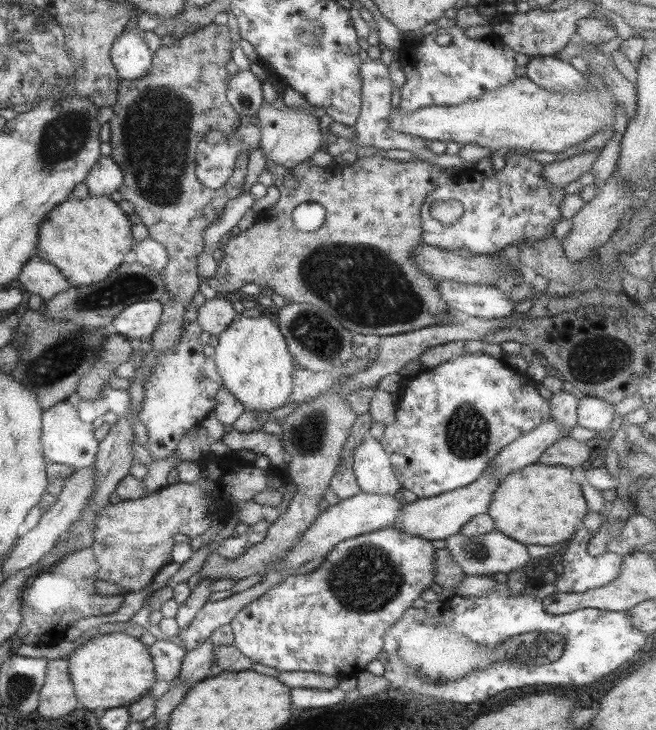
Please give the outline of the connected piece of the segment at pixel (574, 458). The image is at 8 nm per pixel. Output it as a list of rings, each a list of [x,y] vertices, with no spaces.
[[[569,436],[557,439],[551,443],[536,460],[536,463],[544,466],[563,466],[571,470],[582,467],[589,457],[591,448],[586,442],[577,441]]]

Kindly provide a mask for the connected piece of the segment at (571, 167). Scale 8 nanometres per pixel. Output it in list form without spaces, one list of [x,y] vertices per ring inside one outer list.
[[[601,148],[590,151],[581,150],[578,154],[566,159],[546,163],[543,165],[541,176],[543,176],[543,180],[547,184],[562,188],[569,182],[576,181],[582,174],[590,172],[591,166],[593,166],[593,162],[595,162],[600,150]]]

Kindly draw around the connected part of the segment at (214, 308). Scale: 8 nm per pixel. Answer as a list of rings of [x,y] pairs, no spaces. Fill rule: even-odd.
[[[219,295],[198,308],[197,324],[203,332],[218,336],[236,317],[231,303]]]

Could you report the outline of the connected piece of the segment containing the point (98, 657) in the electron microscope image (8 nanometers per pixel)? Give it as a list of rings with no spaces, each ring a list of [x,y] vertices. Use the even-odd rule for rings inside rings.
[[[114,631],[93,635],[80,646],[67,659],[67,673],[79,705],[89,711],[100,713],[117,706],[128,707],[145,696],[156,681],[147,646],[130,634]]]

